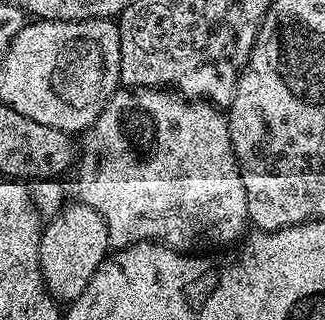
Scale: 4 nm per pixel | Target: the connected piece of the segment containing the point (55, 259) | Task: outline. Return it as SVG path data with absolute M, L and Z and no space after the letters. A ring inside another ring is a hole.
M80 203L62 205L56 215L44 222L39 239L39 267L49 293L58 303L68 303L79 299L79 295L83 295L83 287L91 283L91 275L95 275L99 263L103 263L110 252L107 223L103 223L103 215L99 215L99 211Z

